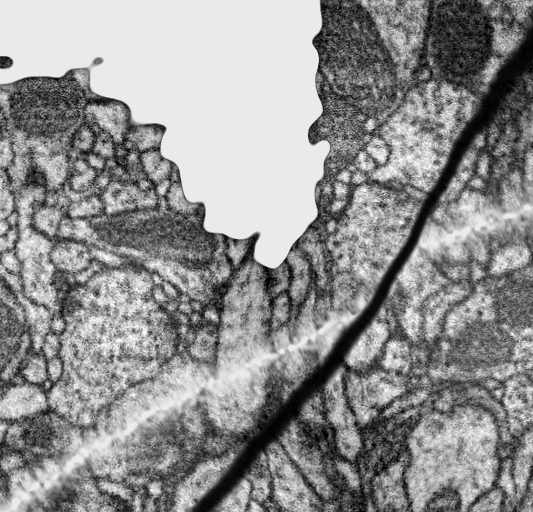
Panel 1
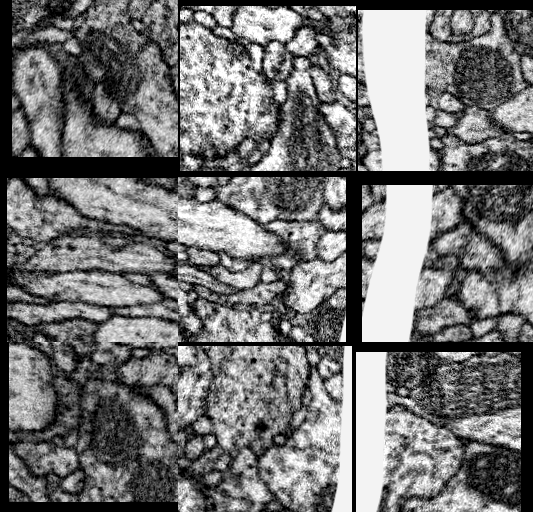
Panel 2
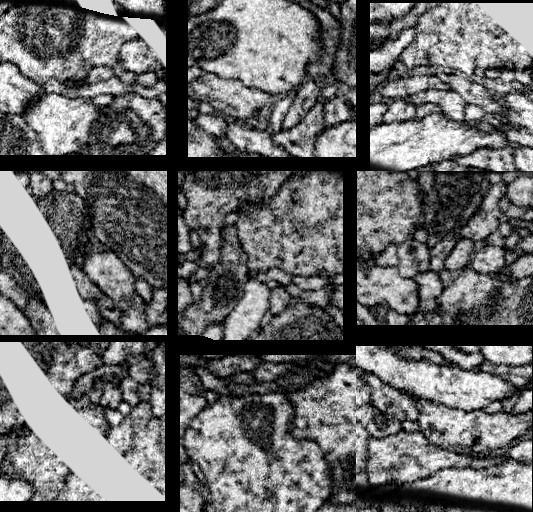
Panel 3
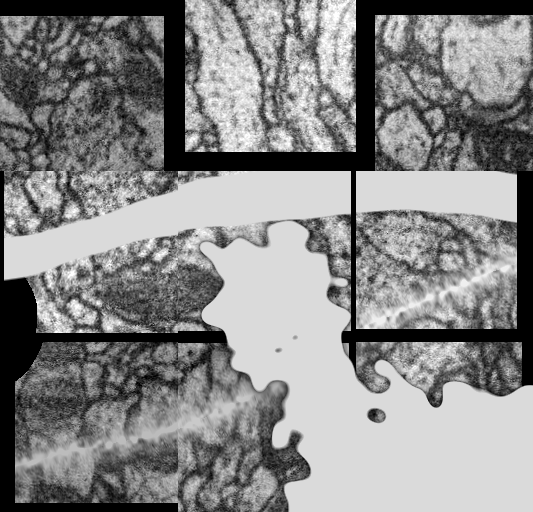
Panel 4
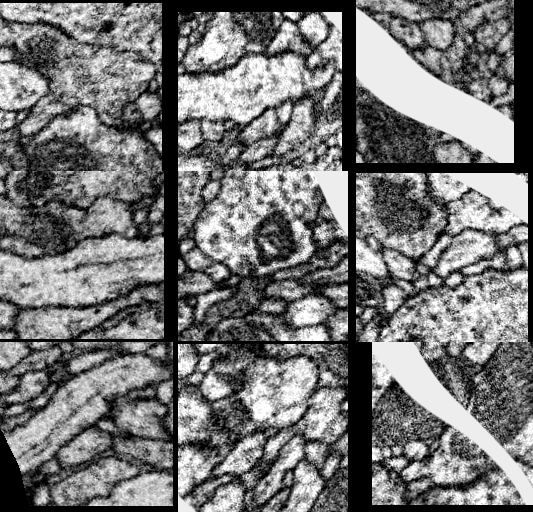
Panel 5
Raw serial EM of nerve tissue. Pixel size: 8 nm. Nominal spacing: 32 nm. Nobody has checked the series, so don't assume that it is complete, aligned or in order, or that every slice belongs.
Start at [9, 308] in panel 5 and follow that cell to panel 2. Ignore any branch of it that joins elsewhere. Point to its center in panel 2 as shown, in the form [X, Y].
[18, 137]

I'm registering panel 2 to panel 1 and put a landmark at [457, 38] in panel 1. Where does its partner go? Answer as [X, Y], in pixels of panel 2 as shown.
[503, 473]

